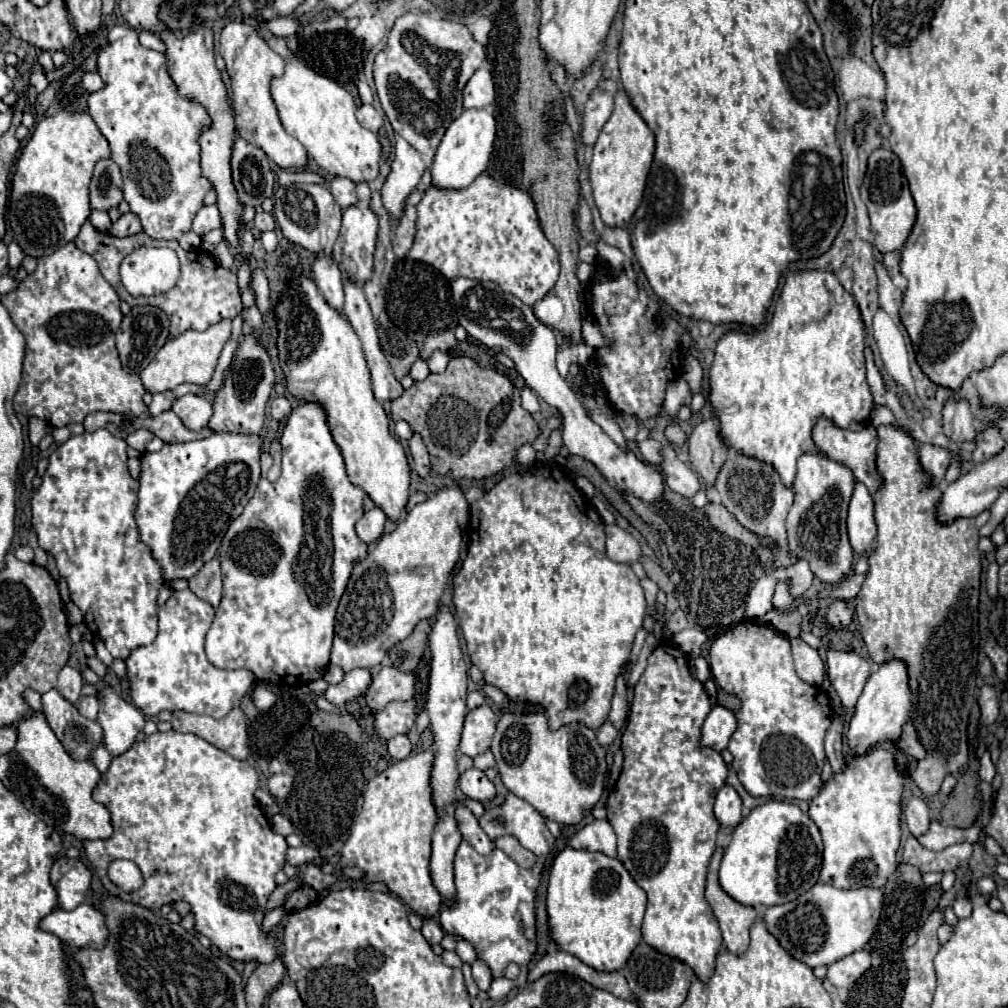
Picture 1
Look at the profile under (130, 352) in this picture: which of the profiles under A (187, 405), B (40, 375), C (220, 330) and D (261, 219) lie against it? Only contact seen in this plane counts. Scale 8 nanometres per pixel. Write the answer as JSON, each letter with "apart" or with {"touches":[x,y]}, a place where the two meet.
{"A":"apart","B":{"touches":[118,352]},"C":{"touches":[154,356]},"D":"apart"}

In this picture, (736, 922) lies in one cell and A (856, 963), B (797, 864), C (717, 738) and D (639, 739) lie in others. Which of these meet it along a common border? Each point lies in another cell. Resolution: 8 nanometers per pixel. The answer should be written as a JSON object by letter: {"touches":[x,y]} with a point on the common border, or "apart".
{"A":"apart","B":{"touches":[726,891]},"C":"apart","D":{"touches":[708,902]}}

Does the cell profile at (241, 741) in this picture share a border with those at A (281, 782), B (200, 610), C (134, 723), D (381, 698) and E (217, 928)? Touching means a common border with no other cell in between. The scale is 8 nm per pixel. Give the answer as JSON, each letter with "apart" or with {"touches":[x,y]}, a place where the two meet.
{"A":"apart","B":{"touches":[205,714]},"C":"apart","D":"apart","E":{"touches":[210,743]}}

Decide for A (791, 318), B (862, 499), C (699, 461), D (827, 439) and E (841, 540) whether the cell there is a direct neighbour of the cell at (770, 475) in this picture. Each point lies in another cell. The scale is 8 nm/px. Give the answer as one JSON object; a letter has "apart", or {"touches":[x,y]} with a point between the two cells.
{"A":{"touches":[764,461]},"B":"apart","C":{"touches":[720,468]},"D":"apart","E":{"touches":[787,515]}}

